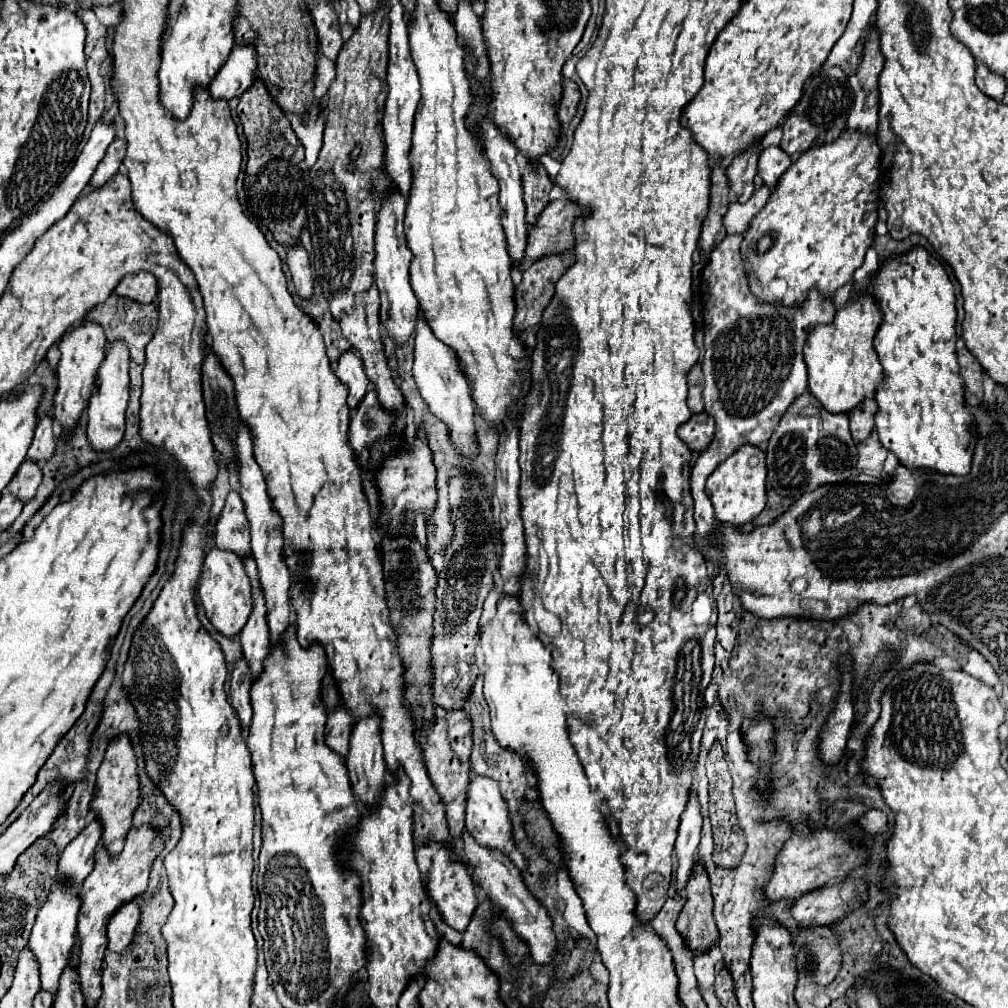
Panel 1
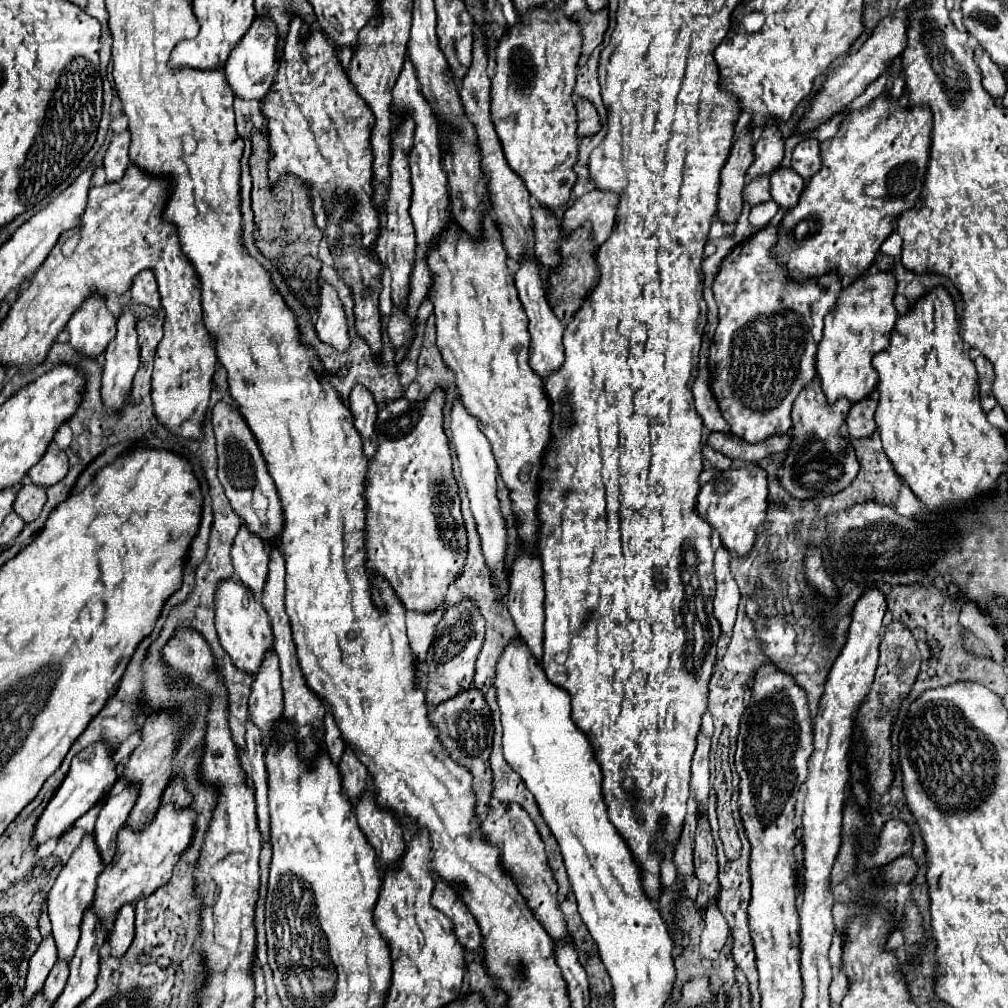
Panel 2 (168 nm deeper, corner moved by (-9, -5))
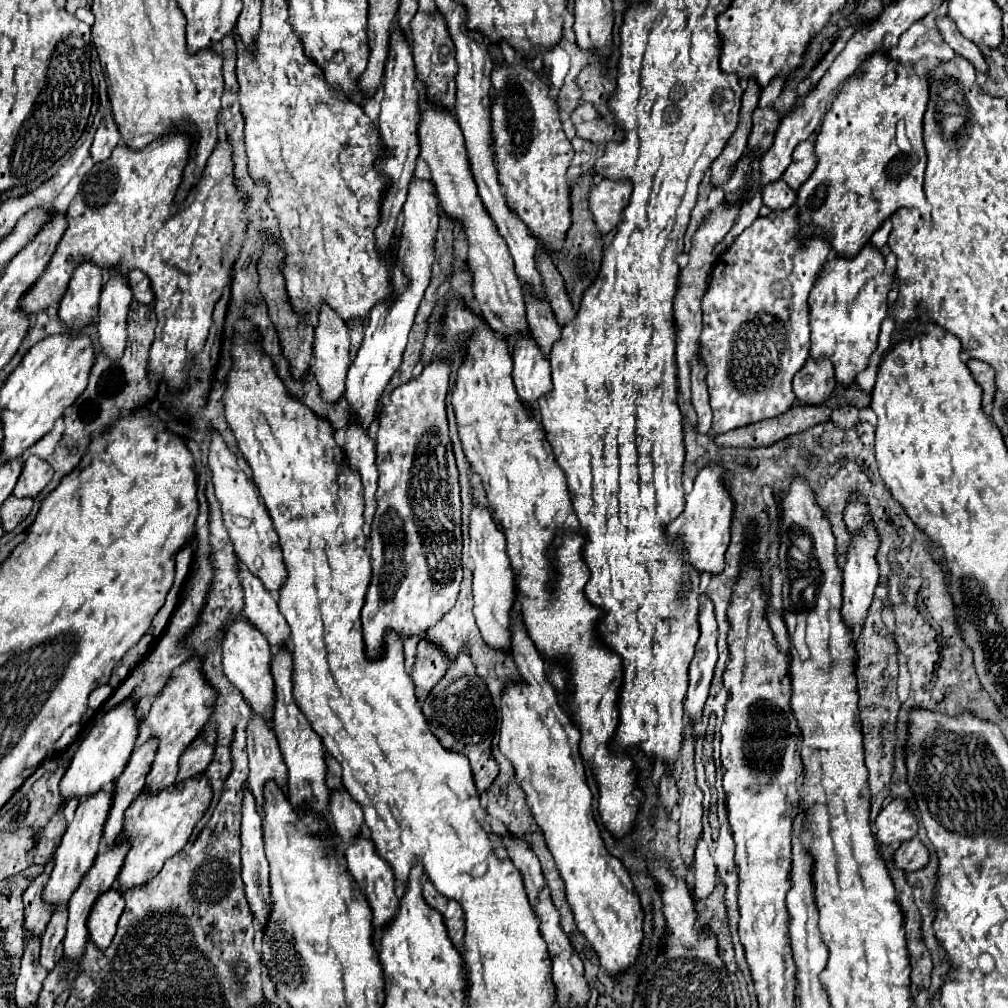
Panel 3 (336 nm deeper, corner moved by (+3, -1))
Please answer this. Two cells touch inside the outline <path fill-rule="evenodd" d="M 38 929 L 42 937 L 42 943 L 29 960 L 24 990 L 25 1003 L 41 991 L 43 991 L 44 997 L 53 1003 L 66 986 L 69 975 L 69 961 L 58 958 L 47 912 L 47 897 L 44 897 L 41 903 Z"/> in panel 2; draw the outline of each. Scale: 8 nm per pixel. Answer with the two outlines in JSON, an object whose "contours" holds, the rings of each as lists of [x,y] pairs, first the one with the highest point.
{"contours":[[[[44,897],[40,907],[38,929],[42,943],[29,960],[26,987],[24,990],[25,1003],[42,991],[46,977],[52,971],[54,963],[58,960],[58,951],[51,929],[50,918],[47,912],[47,897]]],[[[58,958],[54,967],[44,982],[44,987],[42,988],[44,997],[49,1000],[49,1002],[55,1002],[55,998],[60,996],[62,990],[66,986],[66,981],[69,975],[69,961]]]]}

